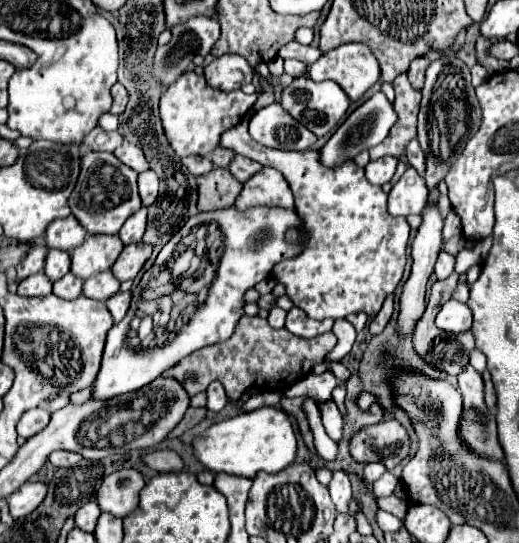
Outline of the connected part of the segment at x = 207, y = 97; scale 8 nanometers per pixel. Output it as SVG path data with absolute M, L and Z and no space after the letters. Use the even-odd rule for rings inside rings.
M184 72L174 84L170 84L164 90L160 98L160 118L166 130L166 138L170 140L176 154L182 158L192 154L210 154L218 146L220 134L236 126L257 99L258 93L244 94L242 90L232 90L232 92L214 90L206 84L204 76L198 76L194 72Z

